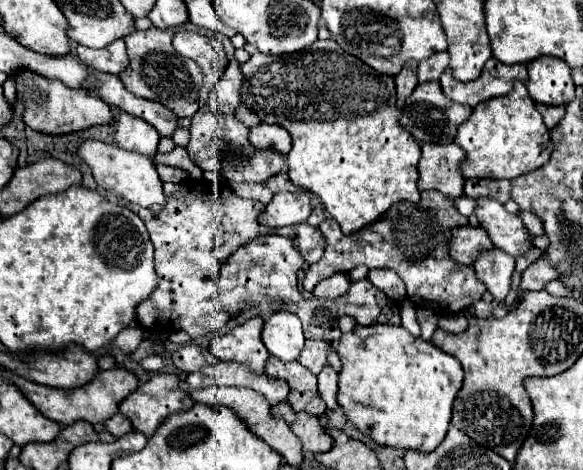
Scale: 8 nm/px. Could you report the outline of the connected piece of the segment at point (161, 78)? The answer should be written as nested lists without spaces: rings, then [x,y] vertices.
[[[181,28],[171,30],[137,30],[129,36],[125,36],[127,54],[129,54],[129,66],[119,74],[125,88],[131,88],[133,94],[163,104],[167,110],[171,110],[177,118],[191,118],[197,112],[197,92],[203,82],[203,72],[193,64],[191,60],[185,60],[181,54],[175,52],[171,46],[171,38]]]

